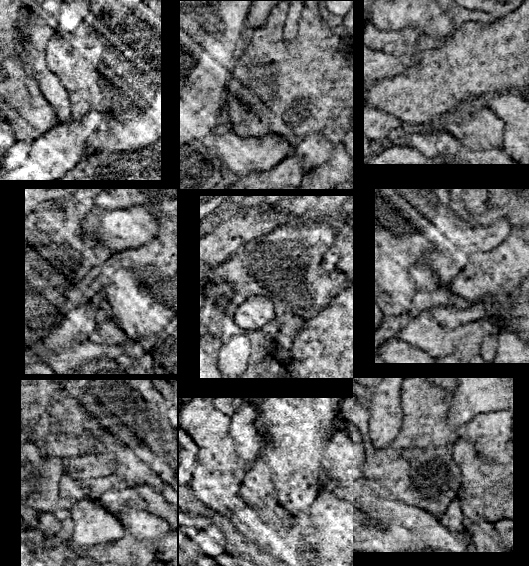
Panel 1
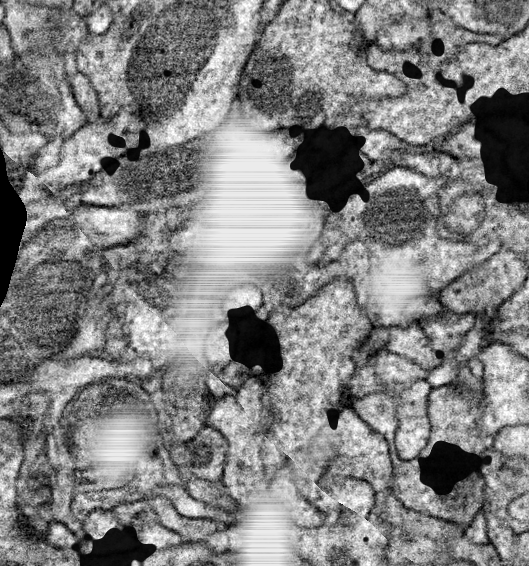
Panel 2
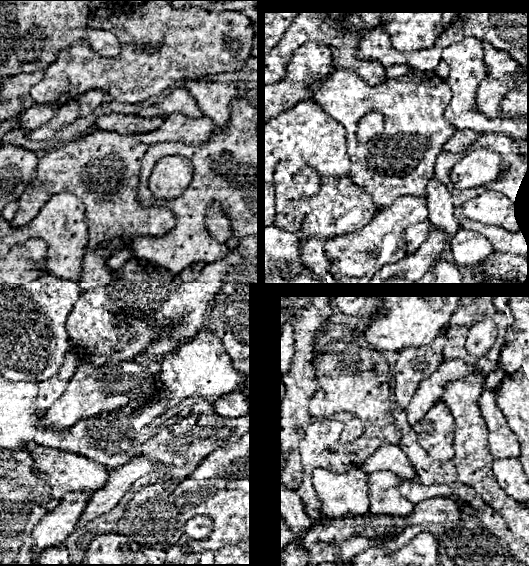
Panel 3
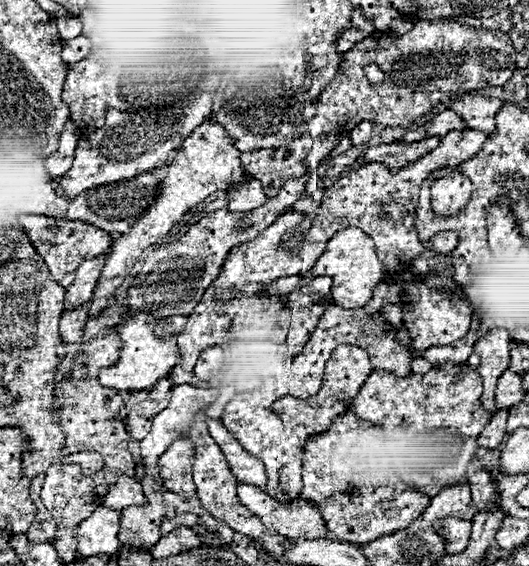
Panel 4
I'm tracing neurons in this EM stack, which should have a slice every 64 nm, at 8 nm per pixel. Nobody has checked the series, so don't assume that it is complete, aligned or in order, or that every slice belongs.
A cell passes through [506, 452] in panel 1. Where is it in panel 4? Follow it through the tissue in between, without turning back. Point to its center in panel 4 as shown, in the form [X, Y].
[492, 435]

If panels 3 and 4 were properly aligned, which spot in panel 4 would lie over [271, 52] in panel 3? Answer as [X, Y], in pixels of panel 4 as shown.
[299, 361]

